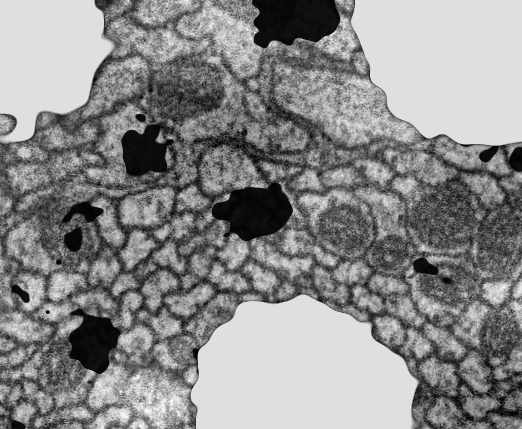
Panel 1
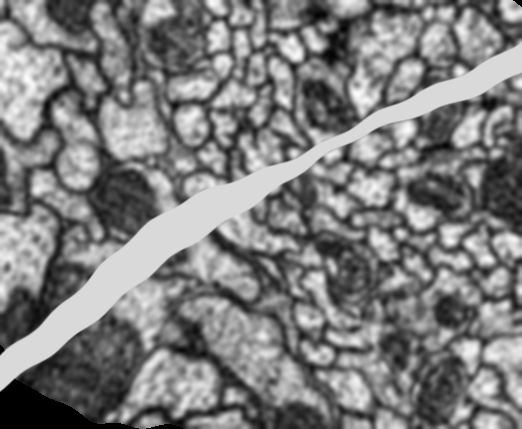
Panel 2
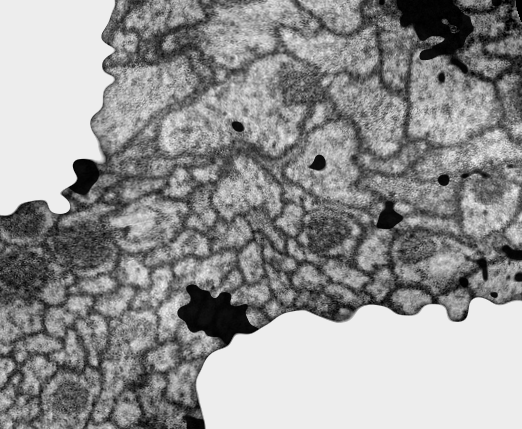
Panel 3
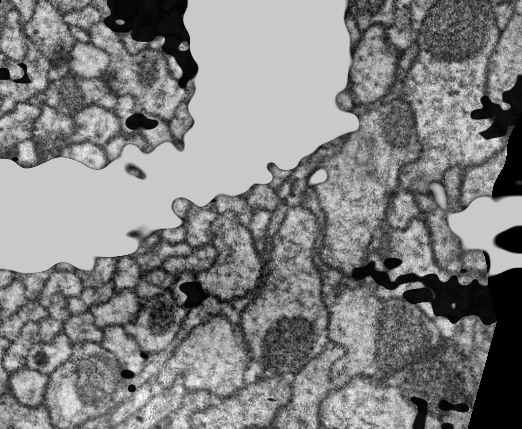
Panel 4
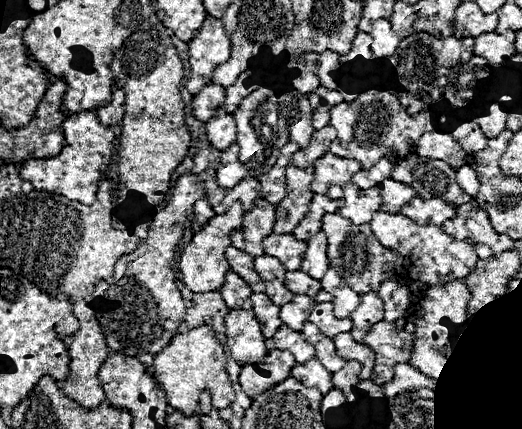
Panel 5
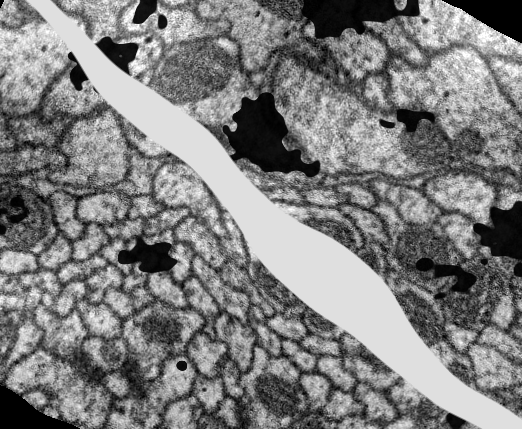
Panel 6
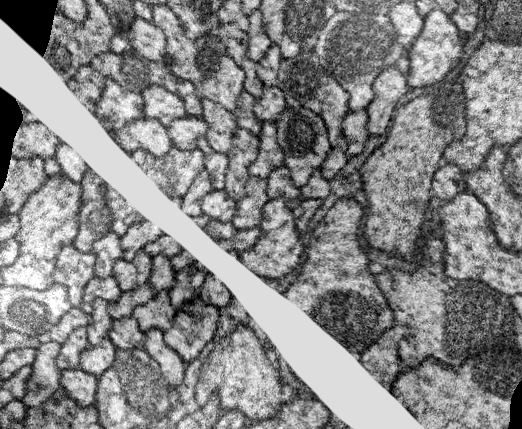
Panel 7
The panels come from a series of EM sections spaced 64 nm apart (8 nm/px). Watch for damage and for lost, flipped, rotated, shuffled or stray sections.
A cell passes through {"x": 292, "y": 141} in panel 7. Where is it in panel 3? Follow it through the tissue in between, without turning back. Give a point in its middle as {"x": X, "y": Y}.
{"x": 149, "y": 222}

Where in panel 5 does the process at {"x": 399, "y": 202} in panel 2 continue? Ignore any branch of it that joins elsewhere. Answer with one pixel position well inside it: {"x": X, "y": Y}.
{"x": 374, "y": 124}

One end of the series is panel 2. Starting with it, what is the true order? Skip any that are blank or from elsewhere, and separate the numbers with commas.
2, 5, 6, 1, 7, 4, 3

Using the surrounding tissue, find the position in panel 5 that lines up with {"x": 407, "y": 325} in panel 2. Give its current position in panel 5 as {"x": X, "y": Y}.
{"x": 289, "y": 32}

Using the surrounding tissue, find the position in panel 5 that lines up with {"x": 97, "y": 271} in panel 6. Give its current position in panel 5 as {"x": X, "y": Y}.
{"x": 321, "y": 328}

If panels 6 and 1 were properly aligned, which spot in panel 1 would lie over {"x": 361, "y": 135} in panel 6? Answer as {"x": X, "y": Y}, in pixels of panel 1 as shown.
{"x": 364, "y": 101}

